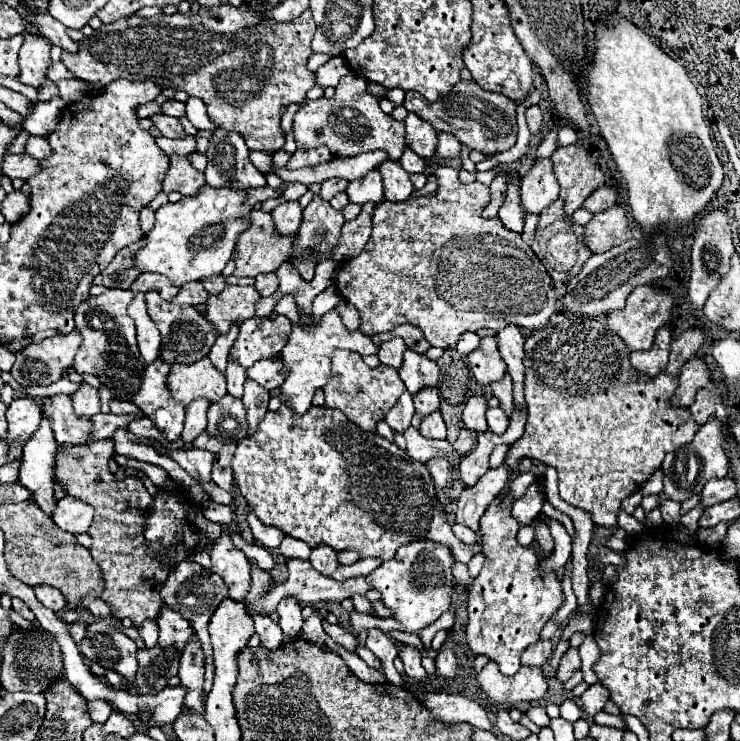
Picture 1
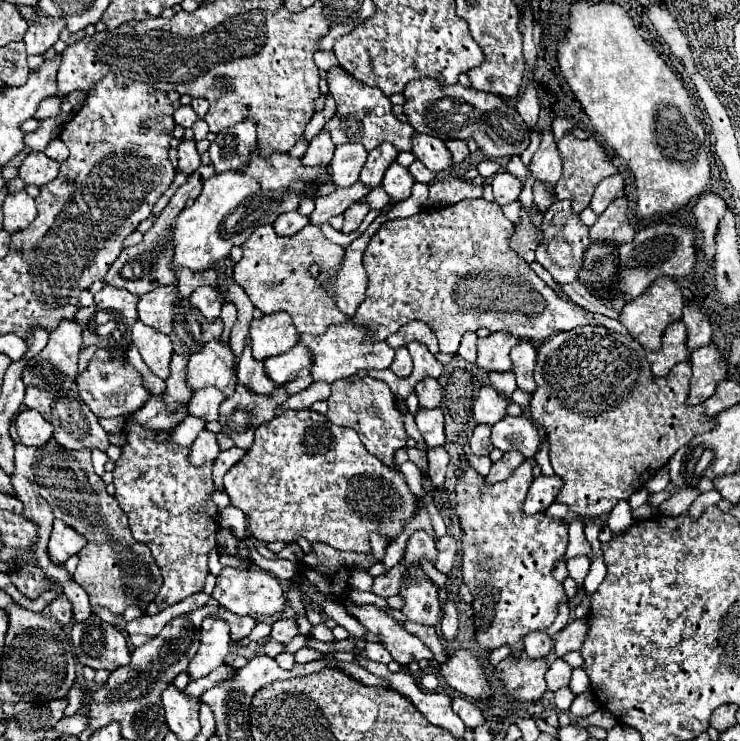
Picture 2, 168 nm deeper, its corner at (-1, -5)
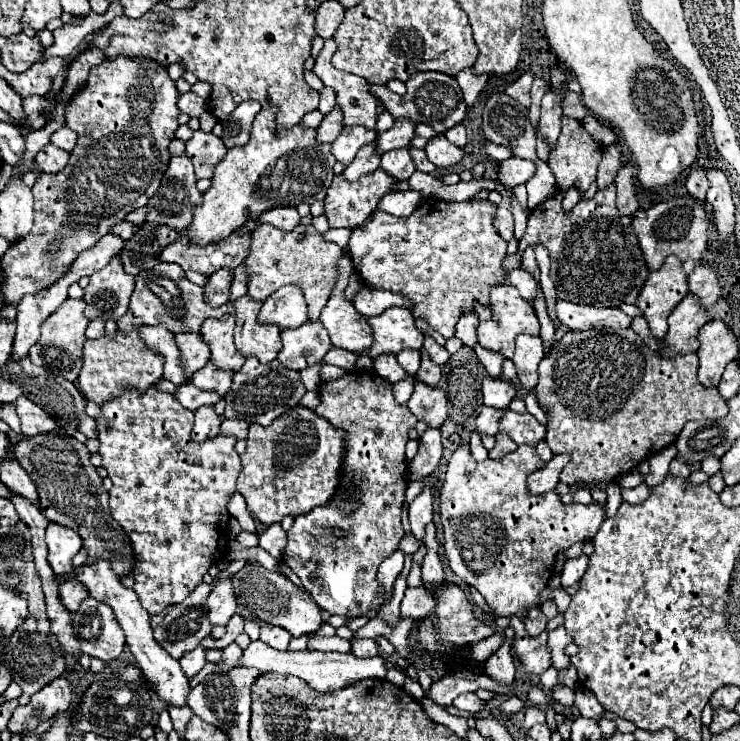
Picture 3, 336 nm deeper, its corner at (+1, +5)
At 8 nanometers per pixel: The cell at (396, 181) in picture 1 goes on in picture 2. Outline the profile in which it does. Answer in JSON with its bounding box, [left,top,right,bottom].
[381,162,413,202]

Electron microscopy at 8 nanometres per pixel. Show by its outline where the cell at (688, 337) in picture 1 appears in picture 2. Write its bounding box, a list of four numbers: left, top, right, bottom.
[683,306,711,352]

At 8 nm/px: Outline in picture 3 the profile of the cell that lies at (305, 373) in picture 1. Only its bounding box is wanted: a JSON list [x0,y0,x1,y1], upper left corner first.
[367,308,425,358]

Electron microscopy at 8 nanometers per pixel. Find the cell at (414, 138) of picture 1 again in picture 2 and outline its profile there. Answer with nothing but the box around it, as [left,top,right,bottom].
[411,132,453,172]

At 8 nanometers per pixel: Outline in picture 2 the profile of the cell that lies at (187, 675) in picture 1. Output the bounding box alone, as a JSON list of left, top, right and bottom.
[187,616,229,680]

